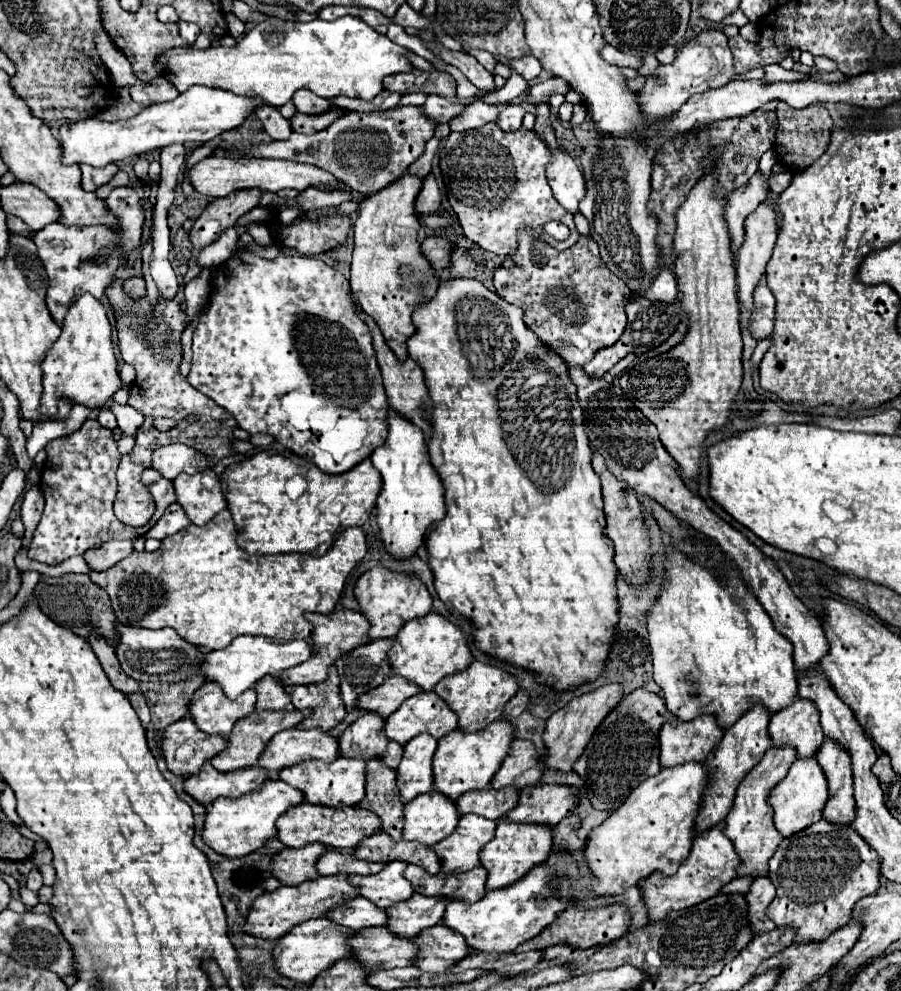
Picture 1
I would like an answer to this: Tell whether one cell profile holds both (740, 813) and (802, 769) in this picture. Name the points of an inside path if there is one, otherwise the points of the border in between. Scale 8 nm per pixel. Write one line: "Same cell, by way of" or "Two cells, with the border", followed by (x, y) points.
Two cells, with the border (784, 837), (775, 828), (773, 809), (769, 806), (767, 798), (769, 797), (769, 792), (772, 792), (773, 788), (787, 776), (789, 768), (797, 759)

